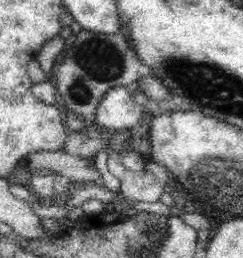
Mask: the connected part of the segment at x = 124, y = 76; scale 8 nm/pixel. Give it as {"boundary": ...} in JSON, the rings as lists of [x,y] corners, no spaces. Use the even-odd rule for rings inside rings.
{"boundary":[[[83,29],[77,34],[77,40],[63,62],[54,68],[51,80],[56,85],[59,103],[89,125],[96,118],[96,108],[103,94],[135,82],[139,79],[141,66],[143,62],[129,48],[123,34],[103,34]]]}

